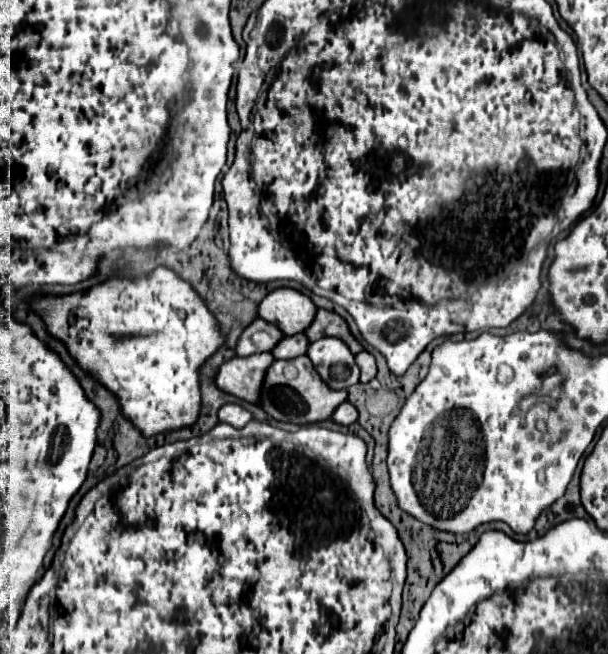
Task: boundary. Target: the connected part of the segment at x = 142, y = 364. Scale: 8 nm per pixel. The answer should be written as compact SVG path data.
M161 266L135 280L109 278L107 284L93 286L85 292L61 298L37 298L35 310L43 316L49 332L67 344L77 362L91 372L97 382L115 392L125 416L129 416L145 436L189 426L197 420L201 404L197 370L225 342L225 338L213 316L207 312L205 302L193 292L191 284L181 280L173 270Z

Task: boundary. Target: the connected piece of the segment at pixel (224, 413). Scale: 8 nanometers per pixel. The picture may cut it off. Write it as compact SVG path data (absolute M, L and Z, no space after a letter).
M227 404L219 410L219 416L221 416L221 422L225 424L231 424L235 428L243 428L249 420L253 420L251 412L247 412L245 408L237 406L237 404Z

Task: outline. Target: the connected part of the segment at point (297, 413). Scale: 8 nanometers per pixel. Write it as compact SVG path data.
M297 356L293 360L275 360L263 380L263 388L259 394L259 406L271 418L279 422L293 422L293 424L313 424L327 420L333 414L337 404L345 402L345 390L331 390L327 384L315 374L313 364L309 364L307 356Z

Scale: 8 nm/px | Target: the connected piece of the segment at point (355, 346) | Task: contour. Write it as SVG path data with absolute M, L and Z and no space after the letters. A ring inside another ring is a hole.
M323 308L317 310L315 320L313 320L311 326L305 330L305 336L307 336L309 342L319 340L319 338L323 338L323 336L335 336L335 338L343 340L353 354L357 354L357 352L363 350L361 344L359 344L359 342L353 338L353 334L349 332L347 322L345 322L339 314L329 312L329 310L323 310Z

